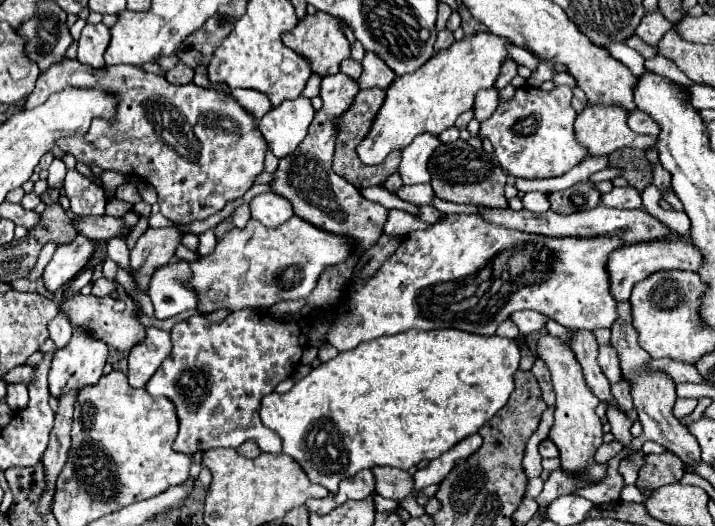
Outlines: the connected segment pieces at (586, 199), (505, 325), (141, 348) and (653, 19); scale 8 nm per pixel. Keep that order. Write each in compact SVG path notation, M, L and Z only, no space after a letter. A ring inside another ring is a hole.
M578 182L566 190L560 192L550 192L550 208L558 214L574 214L580 210L590 210L600 204L600 192L596 190L594 182Z
M504 320L498 330L496 330L496 336L506 336L506 338L516 338L520 332L516 328L516 324L512 324L512 320Z
M148 328L146 340L136 344L128 356L128 380L136 388L144 388L160 364L170 356L172 340L166 330Z
M656 8L654 12L648 12L644 16L644 20L640 22L640 26L636 28L636 34L648 42L648 44L658 44L660 36L664 36L664 32L668 32L674 24L660 12L660 8Z

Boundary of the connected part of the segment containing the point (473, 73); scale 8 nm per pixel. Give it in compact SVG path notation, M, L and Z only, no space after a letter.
M474 32L474 34L470 34L462 40L456 40L450 48L440 50L438 56L434 54L432 60L428 60L428 64L418 68L414 74L396 78L390 84L390 88L386 90L384 106L380 108L380 112L374 120L370 136L366 136L364 142L358 148L360 160L364 160L364 164L380 164L392 150L406 148L418 134L422 134L422 132L440 134L440 132L452 128L456 118L462 112L468 112L468 110L474 108L474 100L476 100L476 94L480 90L494 88L494 82L500 74L500 66L510 58L510 52L508 52L510 46L512 46L512 42L508 38L492 36L492 32Z

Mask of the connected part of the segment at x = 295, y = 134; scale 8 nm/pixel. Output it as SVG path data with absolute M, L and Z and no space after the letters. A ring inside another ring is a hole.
M298 96L294 100L284 100L260 120L260 132L272 152L278 158L284 158L304 140L314 116L316 110L310 98Z

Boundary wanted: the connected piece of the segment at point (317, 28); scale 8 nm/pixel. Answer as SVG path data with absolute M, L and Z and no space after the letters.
M318 10L316 14L306 14L298 22L298 26L294 30L290 30L290 32L286 32L282 36L282 40L284 40L284 44L288 48L298 50L306 60L310 60L312 70L316 74L322 74L322 76L326 76L326 74L338 74L340 72L338 70L340 62L346 60L346 58L350 58L350 42L346 38L342 26L344 26L344 22L340 18L330 16L330 14Z

